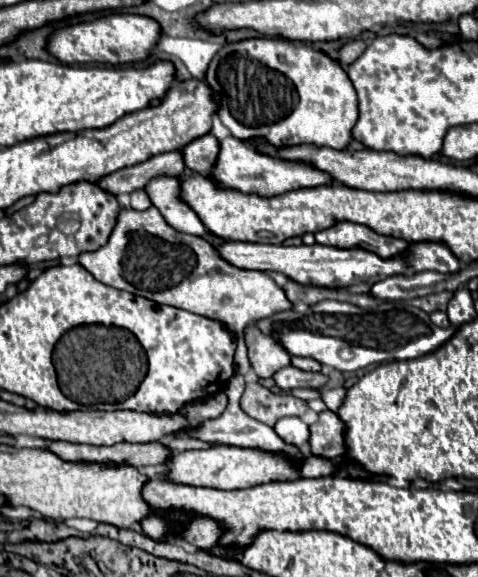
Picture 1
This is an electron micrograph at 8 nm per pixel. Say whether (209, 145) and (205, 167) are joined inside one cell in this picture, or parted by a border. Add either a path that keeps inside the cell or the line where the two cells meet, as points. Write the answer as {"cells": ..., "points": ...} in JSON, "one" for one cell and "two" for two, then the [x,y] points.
{"cells":"one","points":[[211,156]]}

